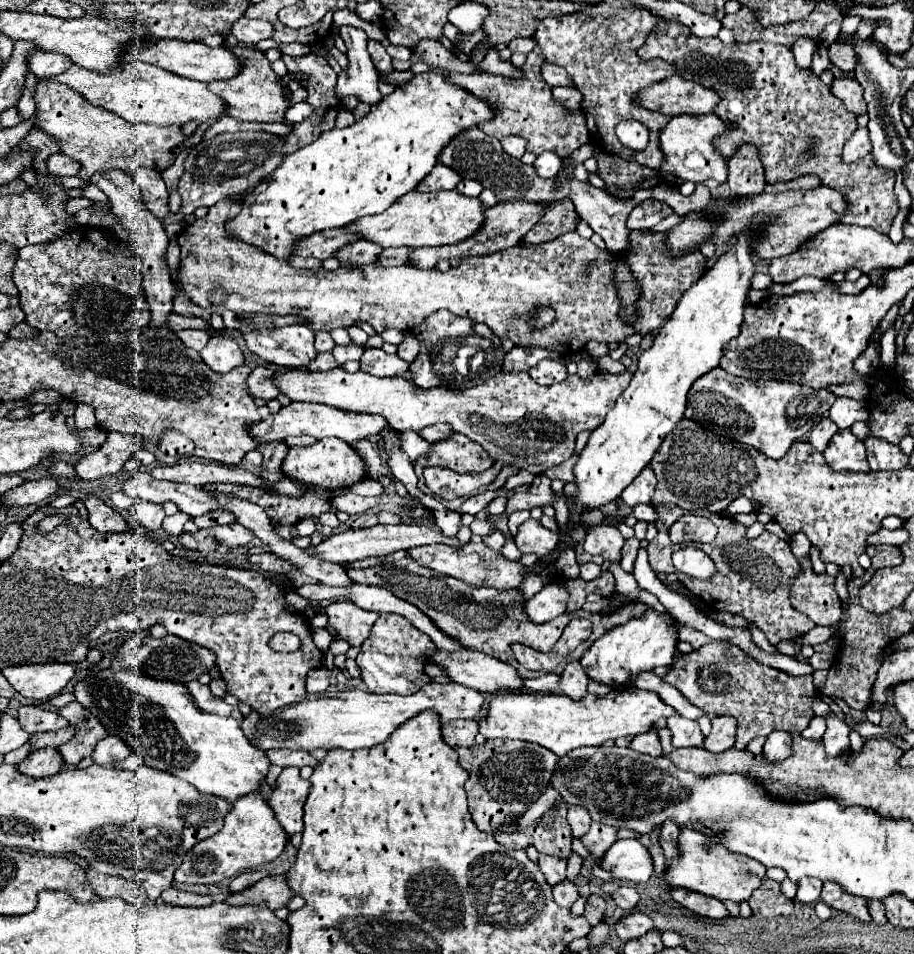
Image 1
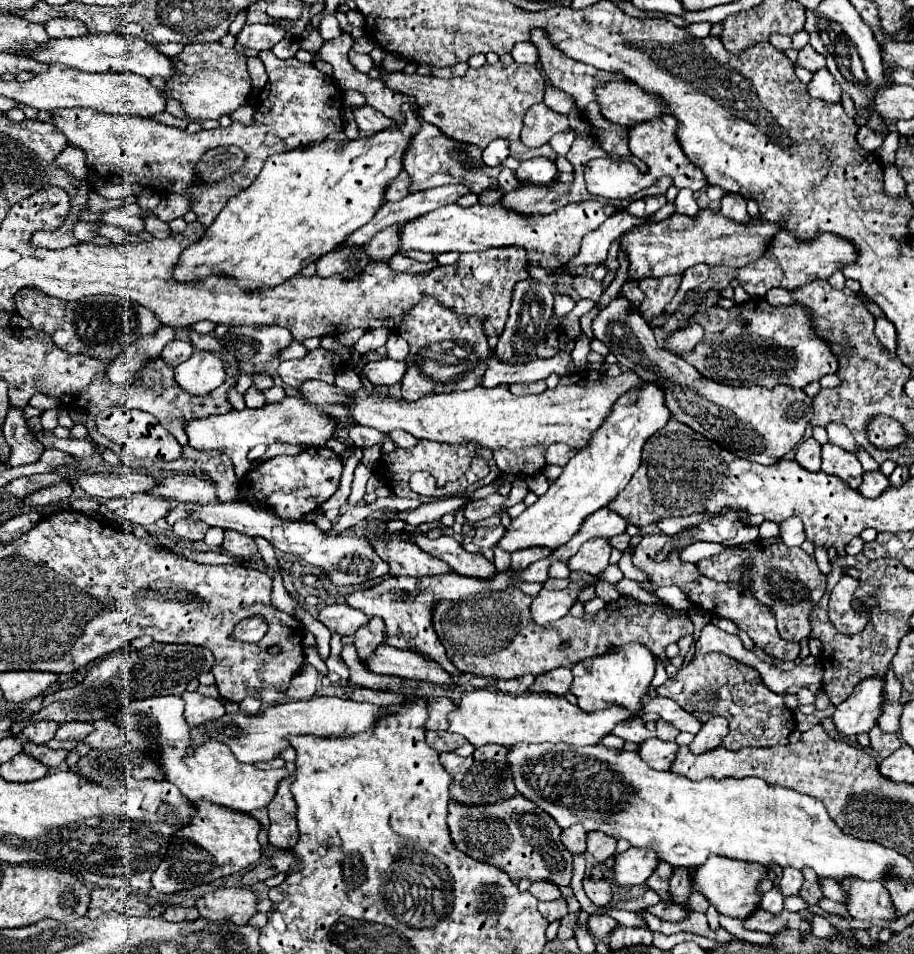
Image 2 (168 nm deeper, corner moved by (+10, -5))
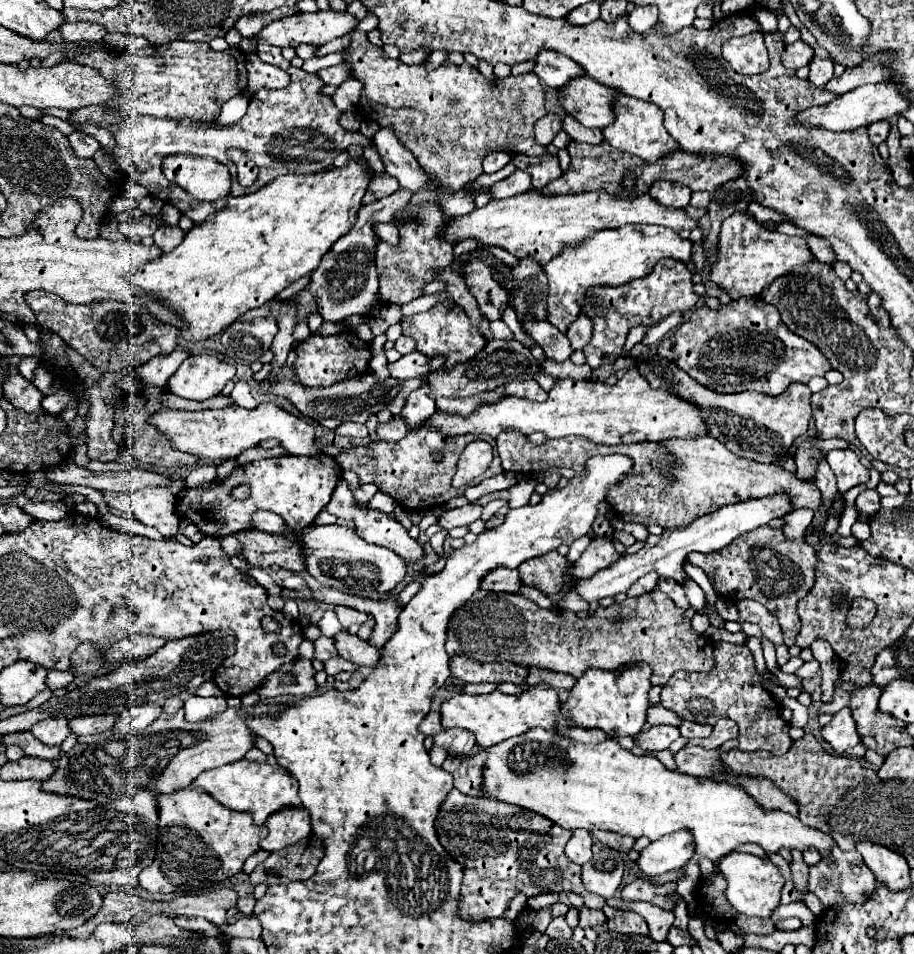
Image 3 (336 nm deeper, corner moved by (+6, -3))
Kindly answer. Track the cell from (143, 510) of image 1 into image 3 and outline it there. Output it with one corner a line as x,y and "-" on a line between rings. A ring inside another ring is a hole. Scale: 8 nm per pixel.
146,488
126,494
126,508
142,524
158,528
168,538
178,532
176,496
164,488

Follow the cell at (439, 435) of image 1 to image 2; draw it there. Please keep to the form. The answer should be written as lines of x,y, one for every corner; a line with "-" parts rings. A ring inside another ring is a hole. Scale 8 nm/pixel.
402,430
390,432
390,438
392,438
392,442
394,442
396,446
400,446
400,448
412,448
412,446
418,444
418,440
416,440
412,434
406,434
406,432
402,432

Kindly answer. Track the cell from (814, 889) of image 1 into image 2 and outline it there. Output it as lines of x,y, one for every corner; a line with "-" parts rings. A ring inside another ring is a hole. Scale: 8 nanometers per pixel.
786,866
786,870
782,872
782,878
780,878
780,890
782,890
782,894
784,896
798,894
800,886
802,886
802,872
794,870
792,866

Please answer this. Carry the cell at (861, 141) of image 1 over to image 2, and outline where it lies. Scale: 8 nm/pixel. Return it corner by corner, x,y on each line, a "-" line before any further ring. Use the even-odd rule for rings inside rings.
862,126
858,132
858,144
868,152
874,152
884,142
884,138
886,138
884,132
870,130
870,126

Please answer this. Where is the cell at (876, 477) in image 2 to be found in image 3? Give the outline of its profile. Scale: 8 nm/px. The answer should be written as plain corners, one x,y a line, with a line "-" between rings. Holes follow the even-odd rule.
876,490
860,492
860,496
856,498
856,508
858,508
858,514
862,520
870,518
872,514
876,514
880,510
880,494

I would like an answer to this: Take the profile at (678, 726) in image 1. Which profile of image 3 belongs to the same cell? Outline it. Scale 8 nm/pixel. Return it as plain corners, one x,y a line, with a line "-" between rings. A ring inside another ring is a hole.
652,726
646,732
640,732
636,736
636,742
644,750
664,750
668,748
676,738
680,736
678,726

